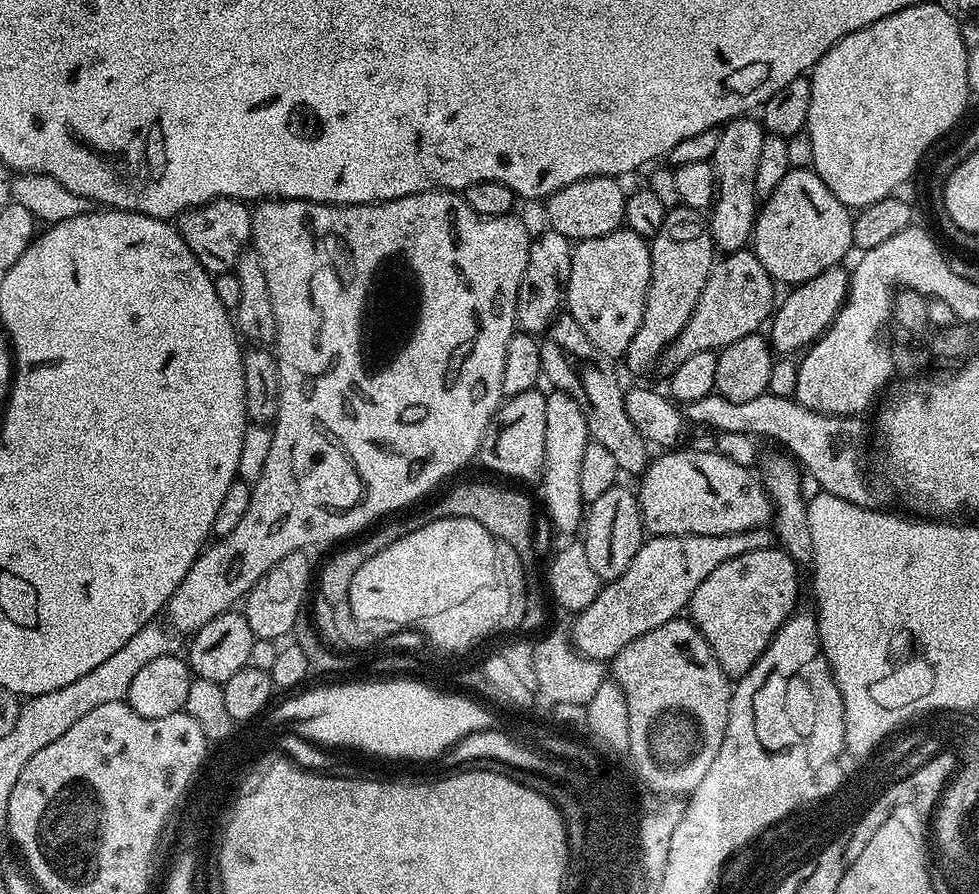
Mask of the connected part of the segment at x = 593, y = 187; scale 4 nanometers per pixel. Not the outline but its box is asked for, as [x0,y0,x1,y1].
[545,176,626,242]

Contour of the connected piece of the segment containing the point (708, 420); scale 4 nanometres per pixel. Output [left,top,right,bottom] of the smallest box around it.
[684,392,875,505]

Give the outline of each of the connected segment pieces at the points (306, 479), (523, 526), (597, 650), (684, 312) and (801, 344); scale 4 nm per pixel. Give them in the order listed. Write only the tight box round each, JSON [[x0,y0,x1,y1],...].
[[166,190,532,634],[418,480,534,557],[572,527,773,662],[622,206,714,372],[771,266,849,353]]

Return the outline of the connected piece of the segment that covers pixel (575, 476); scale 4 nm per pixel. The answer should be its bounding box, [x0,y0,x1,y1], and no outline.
[544,391,590,533]

